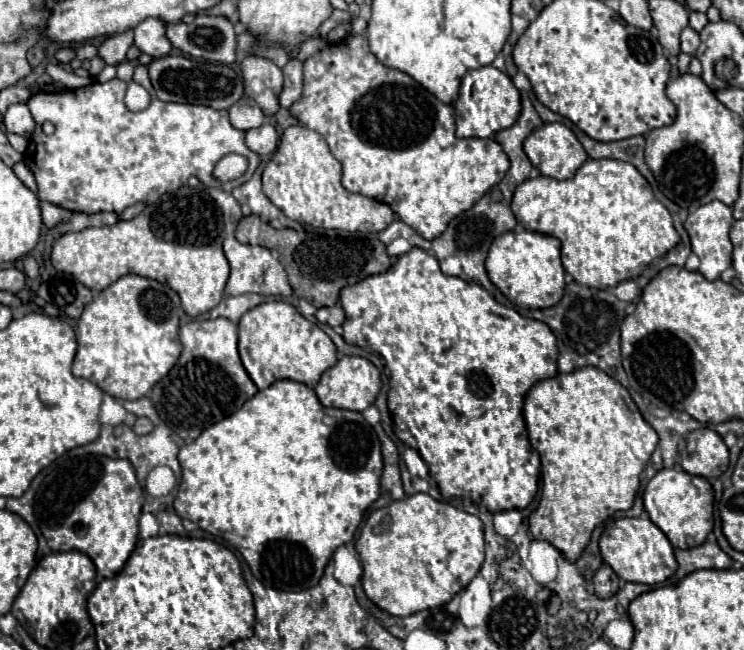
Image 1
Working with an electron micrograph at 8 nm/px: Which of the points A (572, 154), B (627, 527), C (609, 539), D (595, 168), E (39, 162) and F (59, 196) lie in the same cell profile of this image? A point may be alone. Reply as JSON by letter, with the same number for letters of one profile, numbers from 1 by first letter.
{"A":1,"B":2,"C":2,"D":3,"E":4,"F":4}

